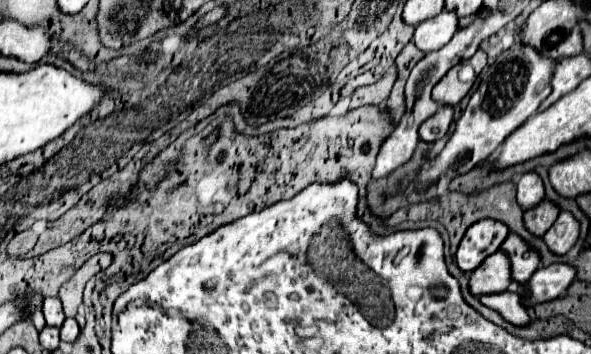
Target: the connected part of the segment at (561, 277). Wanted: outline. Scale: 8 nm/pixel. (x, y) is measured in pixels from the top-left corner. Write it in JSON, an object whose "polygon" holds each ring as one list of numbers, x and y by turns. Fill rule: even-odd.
{"polygon":[[557,262,547,268,539,268,531,280,525,284,527,300,521,296,525,308,535,308,537,304,551,302,565,294,569,284,575,280,575,270,569,264]]}

